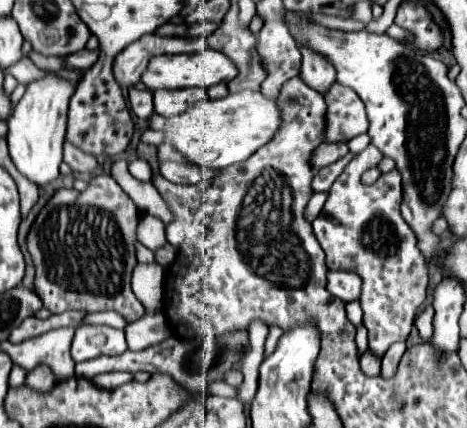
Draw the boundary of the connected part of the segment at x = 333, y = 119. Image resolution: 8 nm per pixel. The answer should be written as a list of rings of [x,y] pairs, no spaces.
[[[338,82],[326,94],[328,102],[328,134],[324,142],[348,142],[368,130],[368,116],[360,96]]]

